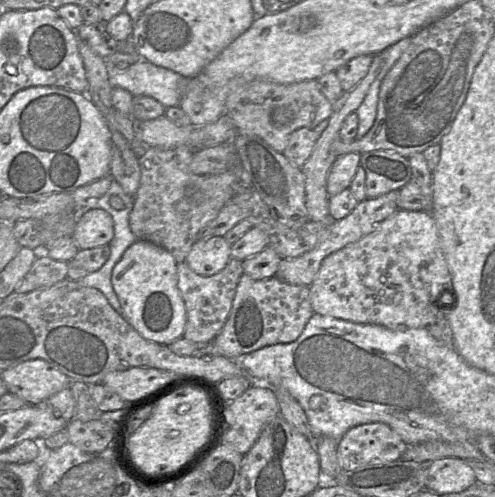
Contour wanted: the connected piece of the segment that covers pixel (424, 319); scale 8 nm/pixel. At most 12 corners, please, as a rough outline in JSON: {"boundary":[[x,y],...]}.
{"boundary":[[430,212],[328,255],[314,313],[389,329],[454,307]]}

